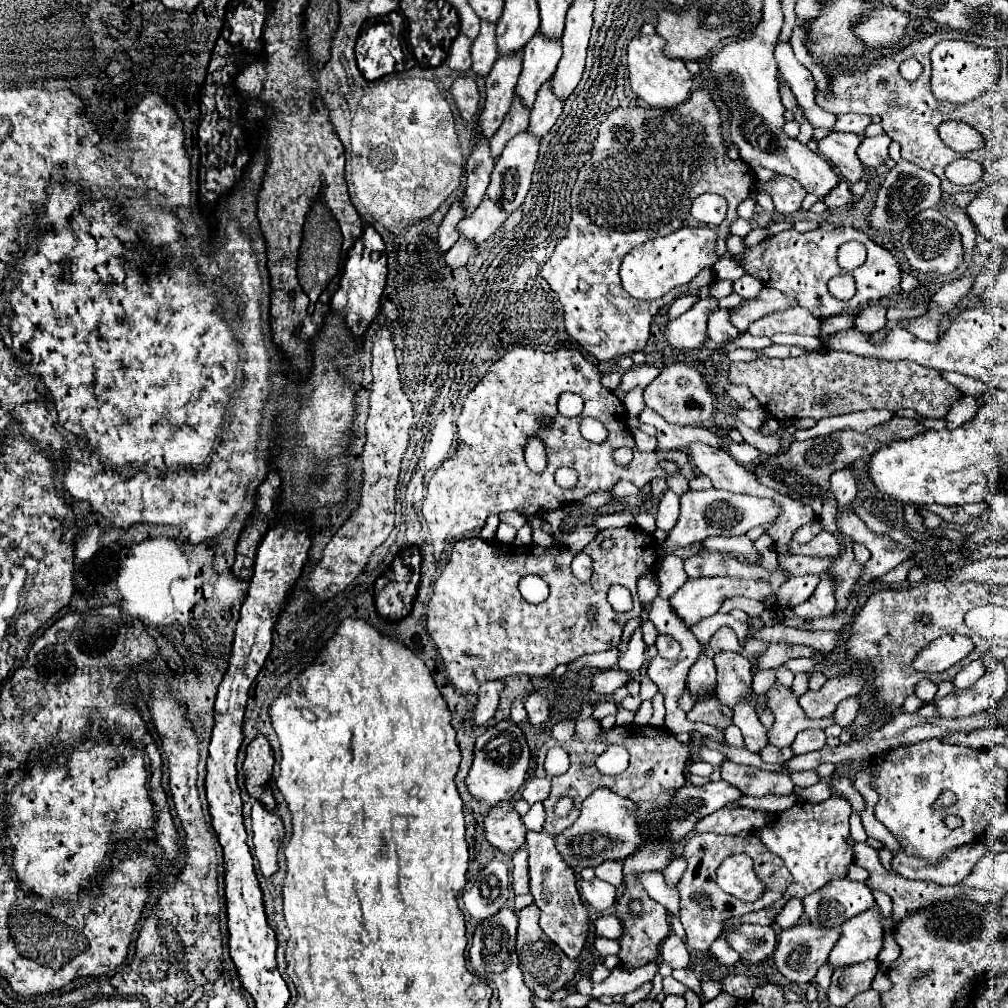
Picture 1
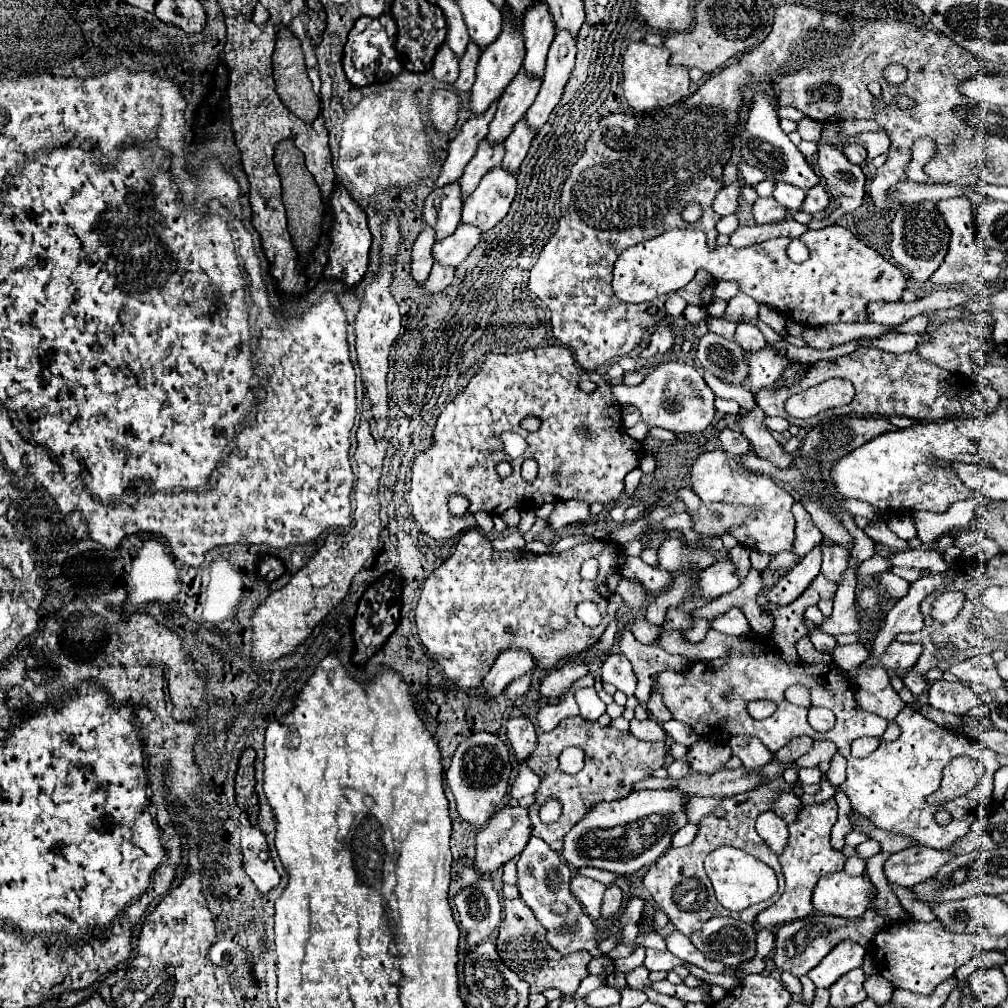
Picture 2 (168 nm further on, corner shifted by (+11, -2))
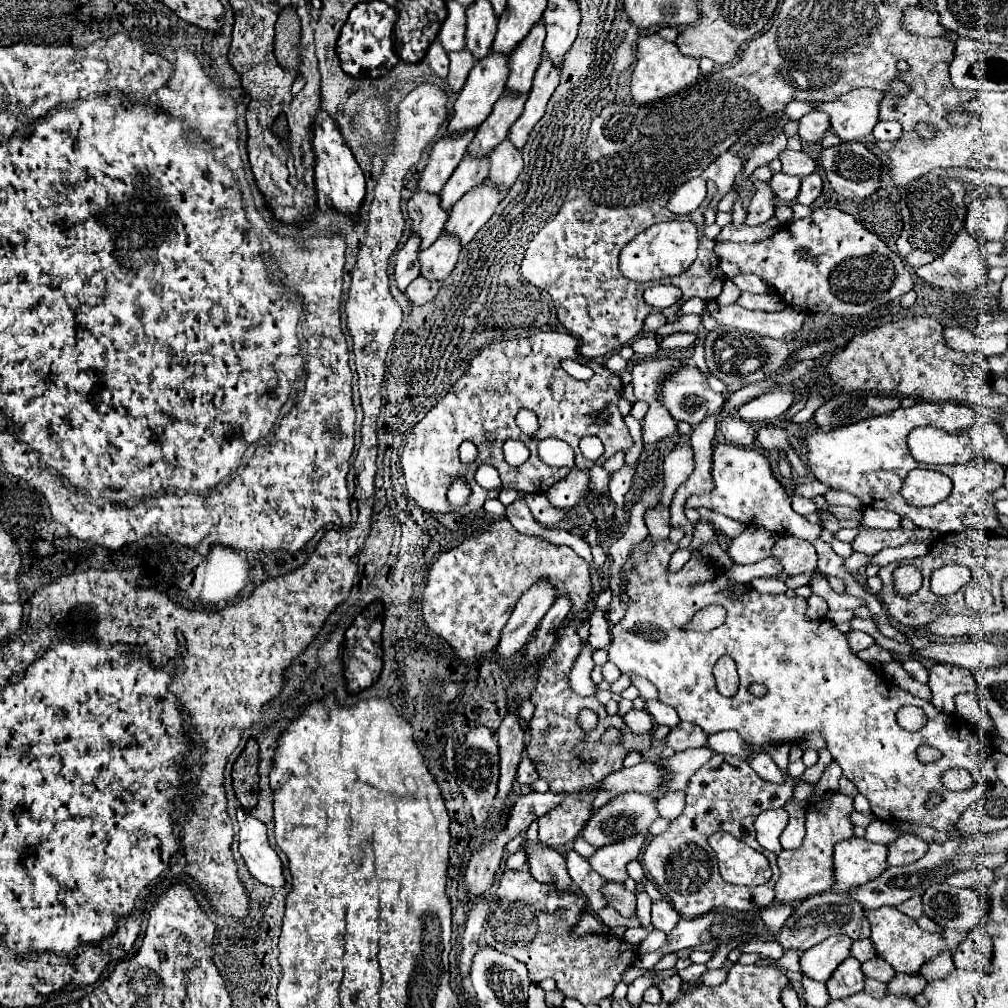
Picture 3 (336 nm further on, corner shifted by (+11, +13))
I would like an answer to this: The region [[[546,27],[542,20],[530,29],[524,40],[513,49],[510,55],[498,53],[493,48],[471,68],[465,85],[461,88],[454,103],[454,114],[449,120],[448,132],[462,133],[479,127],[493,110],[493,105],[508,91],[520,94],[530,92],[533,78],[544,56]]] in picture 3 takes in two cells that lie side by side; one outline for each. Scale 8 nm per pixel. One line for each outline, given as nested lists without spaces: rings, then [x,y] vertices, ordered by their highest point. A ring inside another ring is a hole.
[[[542,20],[530,29],[524,40],[509,55],[509,79],[506,81],[506,92],[520,94],[530,92],[533,78],[544,56],[546,27]]]
[[[493,48],[478,60],[471,68],[465,85],[461,88],[454,103],[454,114],[449,120],[448,132],[462,133],[467,129],[479,127],[493,110],[493,105],[506,93],[506,81],[509,79],[509,55],[498,53]]]

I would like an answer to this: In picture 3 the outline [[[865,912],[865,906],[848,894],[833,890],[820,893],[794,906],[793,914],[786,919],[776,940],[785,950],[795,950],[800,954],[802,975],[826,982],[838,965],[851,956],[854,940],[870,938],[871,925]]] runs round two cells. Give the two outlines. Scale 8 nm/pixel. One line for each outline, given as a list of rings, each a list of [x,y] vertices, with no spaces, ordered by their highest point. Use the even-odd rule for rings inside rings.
[[[833,890],[820,893],[794,906],[793,914],[786,919],[776,940],[785,950],[795,950],[798,954],[802,954],[825,938],[835,935],[844,934],[853,940],[870,938],[871,925],[865,912],[865,906],[858,904],[858,901],[854,901],[848,894],[839,894]]]
[[[844,934],[825,938],[800,954],[802,975],[826,982],[840,963],[851,956],[854,940]]]

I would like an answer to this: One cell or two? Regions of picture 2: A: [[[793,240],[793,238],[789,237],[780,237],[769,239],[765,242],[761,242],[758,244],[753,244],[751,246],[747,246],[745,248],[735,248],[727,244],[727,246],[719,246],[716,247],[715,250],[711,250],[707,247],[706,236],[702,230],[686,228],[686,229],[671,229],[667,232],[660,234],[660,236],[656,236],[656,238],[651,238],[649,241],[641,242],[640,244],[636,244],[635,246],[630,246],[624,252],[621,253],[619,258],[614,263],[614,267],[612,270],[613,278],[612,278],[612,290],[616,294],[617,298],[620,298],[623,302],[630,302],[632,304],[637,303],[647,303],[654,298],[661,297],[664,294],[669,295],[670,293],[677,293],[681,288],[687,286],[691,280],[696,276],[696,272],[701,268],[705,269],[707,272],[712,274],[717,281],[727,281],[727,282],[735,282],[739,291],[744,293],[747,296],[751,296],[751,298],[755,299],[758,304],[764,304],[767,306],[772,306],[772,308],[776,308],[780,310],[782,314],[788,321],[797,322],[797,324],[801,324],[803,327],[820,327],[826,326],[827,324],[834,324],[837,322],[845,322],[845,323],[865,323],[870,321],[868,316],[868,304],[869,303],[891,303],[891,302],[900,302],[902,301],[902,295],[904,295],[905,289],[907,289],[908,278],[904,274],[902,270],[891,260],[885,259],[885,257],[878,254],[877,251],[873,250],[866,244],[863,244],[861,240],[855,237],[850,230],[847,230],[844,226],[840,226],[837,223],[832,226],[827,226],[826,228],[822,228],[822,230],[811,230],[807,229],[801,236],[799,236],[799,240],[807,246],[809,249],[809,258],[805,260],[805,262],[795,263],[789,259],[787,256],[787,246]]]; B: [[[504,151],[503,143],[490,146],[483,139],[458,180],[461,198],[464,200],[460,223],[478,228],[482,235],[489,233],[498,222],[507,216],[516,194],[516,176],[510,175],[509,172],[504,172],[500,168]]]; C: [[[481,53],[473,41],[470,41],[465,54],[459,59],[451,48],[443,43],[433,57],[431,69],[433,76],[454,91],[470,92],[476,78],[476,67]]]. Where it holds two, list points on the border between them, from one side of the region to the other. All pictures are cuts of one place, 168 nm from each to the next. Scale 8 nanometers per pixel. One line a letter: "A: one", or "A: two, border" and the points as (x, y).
A: one
B: two, border (499, 166), (493, 167), (464, 200)
C: two, border (459, 59), (458, 75), (451, 86)

